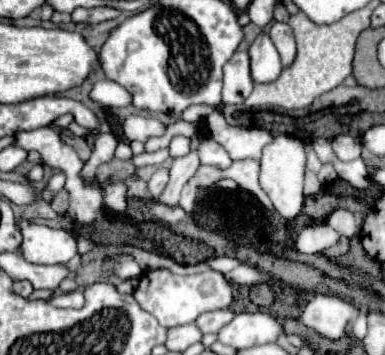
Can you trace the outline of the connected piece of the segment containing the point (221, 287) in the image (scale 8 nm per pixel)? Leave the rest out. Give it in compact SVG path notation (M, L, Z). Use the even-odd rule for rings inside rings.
M148 270L140 278L134 298L140 304L140 308L156 316L156 320L162 326L172 328L180 324L190 324L204 312L228 308L232 304L232 286L222 274L216 274L216 272L178 276L178 274L172 274L170 270Z

